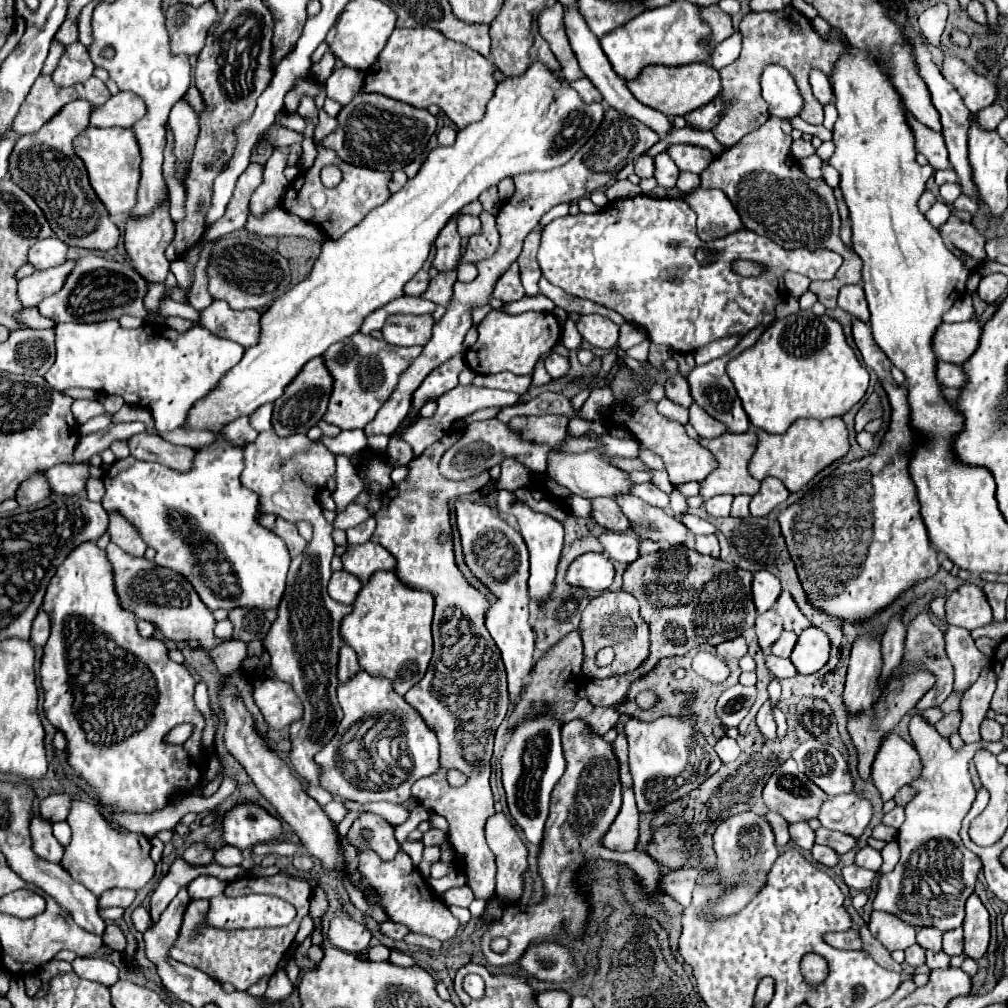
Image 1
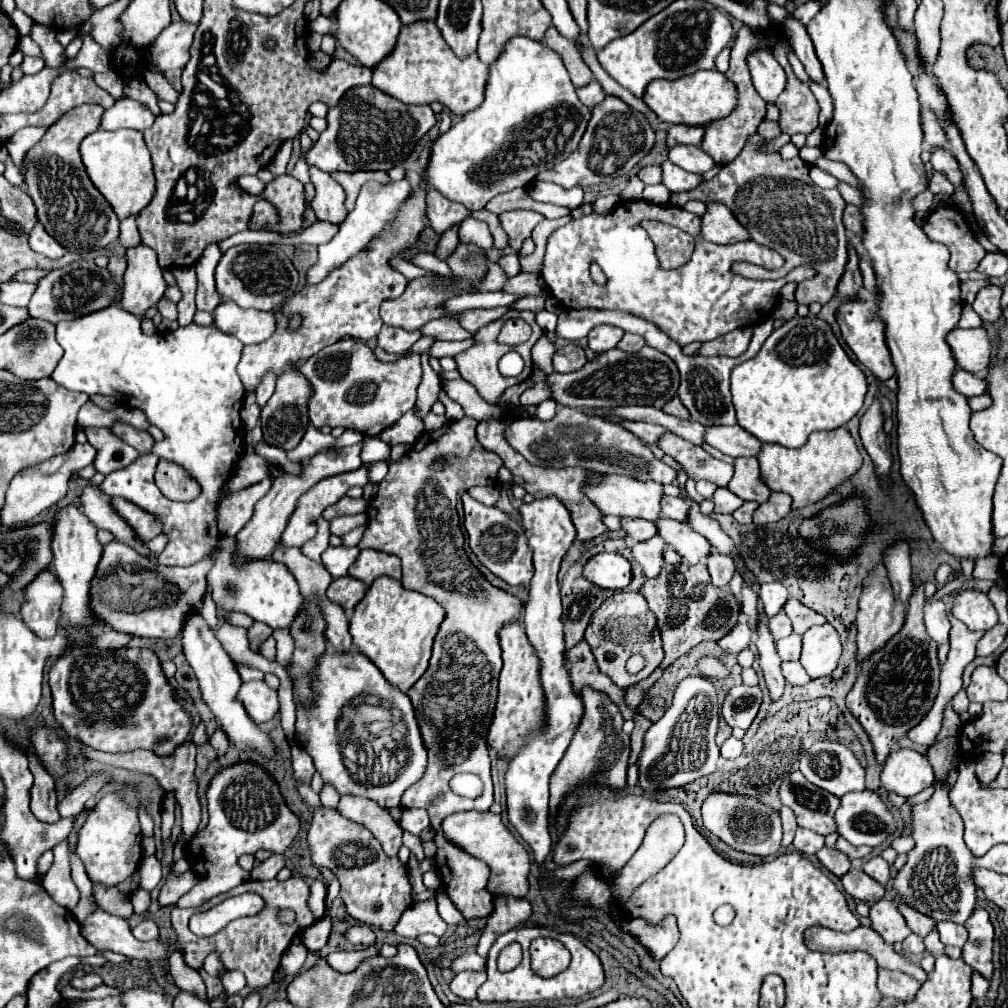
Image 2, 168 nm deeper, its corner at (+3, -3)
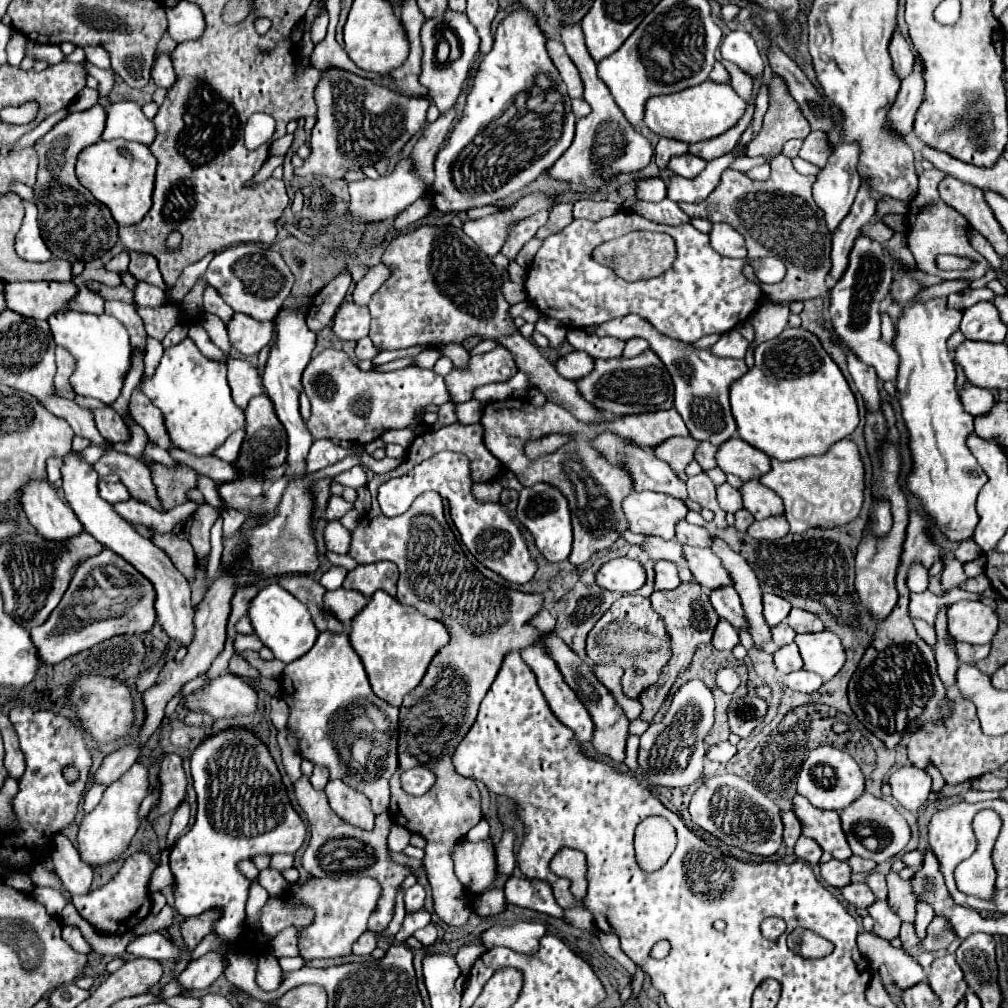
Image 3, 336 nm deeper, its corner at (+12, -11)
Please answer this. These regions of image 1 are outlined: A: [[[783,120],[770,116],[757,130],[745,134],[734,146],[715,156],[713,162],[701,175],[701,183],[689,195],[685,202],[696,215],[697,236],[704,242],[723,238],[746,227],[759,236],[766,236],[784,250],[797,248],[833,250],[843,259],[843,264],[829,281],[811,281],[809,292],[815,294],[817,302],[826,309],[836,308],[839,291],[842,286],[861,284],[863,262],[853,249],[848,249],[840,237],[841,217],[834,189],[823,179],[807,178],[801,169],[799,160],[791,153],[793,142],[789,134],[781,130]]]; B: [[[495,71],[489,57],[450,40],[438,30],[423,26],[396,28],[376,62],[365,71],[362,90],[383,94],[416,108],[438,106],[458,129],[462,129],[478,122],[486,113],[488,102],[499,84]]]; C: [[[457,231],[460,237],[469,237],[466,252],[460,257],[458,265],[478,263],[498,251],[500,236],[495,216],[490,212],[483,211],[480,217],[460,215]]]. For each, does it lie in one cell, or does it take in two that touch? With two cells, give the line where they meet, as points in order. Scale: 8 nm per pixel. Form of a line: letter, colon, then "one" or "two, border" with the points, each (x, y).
A: two, border (699, 187), (718, 188), (738, 212), (741, 223), (744, 226)
B: one
C: two, border (480, 217), (481, 230), (469, 237)

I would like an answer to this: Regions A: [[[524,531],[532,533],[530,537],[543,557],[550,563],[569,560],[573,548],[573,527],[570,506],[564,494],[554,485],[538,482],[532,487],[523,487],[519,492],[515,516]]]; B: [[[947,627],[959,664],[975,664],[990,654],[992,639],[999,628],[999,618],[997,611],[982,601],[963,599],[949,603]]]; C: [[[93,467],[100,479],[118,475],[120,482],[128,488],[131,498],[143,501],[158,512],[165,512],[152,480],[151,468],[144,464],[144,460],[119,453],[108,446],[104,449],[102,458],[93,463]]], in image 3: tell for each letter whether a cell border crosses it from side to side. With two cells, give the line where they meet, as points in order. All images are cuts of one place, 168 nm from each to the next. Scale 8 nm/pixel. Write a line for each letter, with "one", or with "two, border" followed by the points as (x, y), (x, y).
A: one
B: two, border (954, 642), (960, 641), (971, 644), (987, 642), (990, 644)
C: one

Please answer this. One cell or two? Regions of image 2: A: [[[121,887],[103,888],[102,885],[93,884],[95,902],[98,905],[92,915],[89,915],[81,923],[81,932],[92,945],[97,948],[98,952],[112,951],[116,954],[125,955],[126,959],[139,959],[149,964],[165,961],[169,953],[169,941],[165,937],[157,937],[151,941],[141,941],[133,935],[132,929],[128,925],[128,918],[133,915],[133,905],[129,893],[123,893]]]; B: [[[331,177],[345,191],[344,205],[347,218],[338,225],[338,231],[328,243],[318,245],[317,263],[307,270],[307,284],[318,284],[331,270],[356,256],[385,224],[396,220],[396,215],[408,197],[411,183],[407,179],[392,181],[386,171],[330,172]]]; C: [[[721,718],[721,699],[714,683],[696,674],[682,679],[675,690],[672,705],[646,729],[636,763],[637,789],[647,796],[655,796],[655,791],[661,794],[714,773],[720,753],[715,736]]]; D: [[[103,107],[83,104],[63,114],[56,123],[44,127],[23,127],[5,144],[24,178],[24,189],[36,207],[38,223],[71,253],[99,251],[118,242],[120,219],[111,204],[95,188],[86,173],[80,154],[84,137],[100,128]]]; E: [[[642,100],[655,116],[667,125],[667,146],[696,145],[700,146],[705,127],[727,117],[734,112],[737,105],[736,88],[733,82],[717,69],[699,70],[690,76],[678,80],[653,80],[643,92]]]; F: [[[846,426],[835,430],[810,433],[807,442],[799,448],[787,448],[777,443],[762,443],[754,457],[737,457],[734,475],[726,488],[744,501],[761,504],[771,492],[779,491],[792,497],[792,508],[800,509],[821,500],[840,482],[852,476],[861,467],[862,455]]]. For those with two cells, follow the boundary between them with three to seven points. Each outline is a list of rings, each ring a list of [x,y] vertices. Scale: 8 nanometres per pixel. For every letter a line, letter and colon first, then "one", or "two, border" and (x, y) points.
A: two, border (98, 908), (100, 907), (107, 912), (123, 916), (126, 919)
B: two, border (392, 181), (382, 183), (376, 180), (369, 180), (359, 190), (354, 207), (348, 212)
C: one
D: two, border (46, 128), (40, 138), (21, 159), (22, 174)
E: two, border (667, 125), (670, 123), (683, 123), (704, 127)
F: two, border (756, 456), (759, 475), (772, 491)

